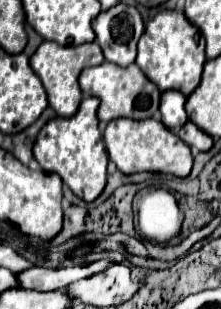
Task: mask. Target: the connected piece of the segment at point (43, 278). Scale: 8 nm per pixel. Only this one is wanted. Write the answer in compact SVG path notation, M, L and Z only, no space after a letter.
M96 261L96 263L90 263L90 265L74 265L74 267L66 267L66 269L30 267L30 269L16 273L18 275L18 287L34 289L34 291L64 289L68 283L90 277L98 271L104 271L110 265L114 265L114 263L112 261Z

